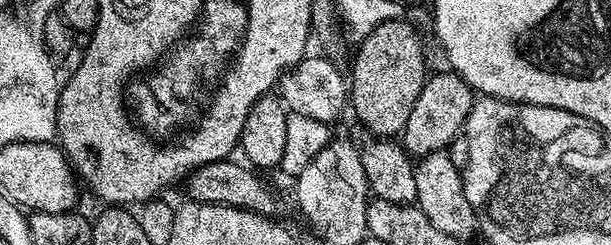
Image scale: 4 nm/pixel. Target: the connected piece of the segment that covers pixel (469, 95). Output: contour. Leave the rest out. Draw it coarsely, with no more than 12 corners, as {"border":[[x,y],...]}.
{"border":[[455,70],[427,75],[400,143],[449,149],[476,93]]}

